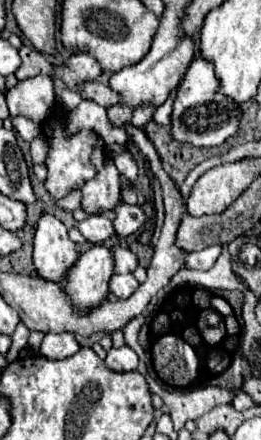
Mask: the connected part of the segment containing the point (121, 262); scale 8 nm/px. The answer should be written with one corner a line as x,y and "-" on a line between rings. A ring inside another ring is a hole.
115,247
115,273
133,273
137,267
137,257
127,247

